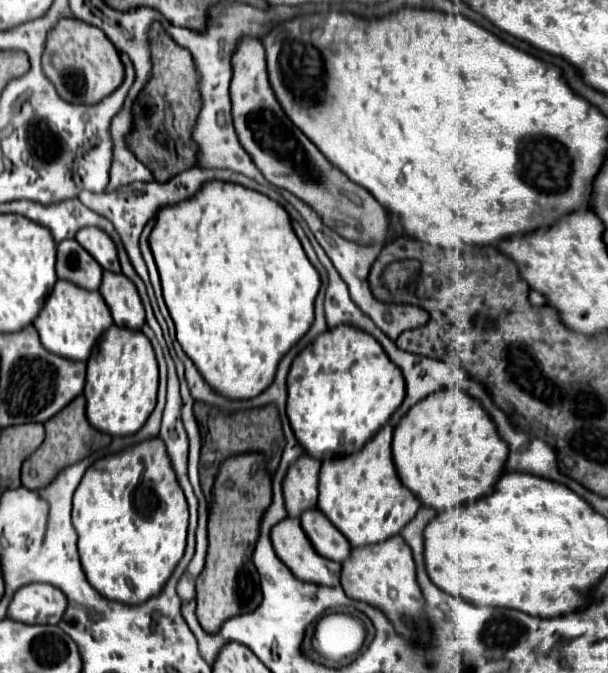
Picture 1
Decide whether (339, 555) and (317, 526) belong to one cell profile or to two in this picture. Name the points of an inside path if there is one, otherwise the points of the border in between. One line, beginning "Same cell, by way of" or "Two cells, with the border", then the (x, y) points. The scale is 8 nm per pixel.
Same cell, by way of (336, 554), (326, 540)

